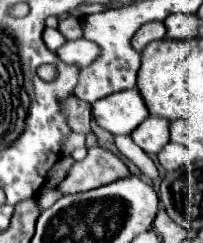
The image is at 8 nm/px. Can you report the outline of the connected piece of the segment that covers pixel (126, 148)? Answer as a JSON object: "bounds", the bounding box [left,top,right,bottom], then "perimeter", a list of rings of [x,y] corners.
{"bounds":[114,136,160,182],"perimeter":[[[114,136],[114,144],[116,144],[116,148],[120,150],[120,154],[126,156],[130,162],[134,162],[136,168],[138,168],[144,176],[148,176],[152,182],[160,176],[160,172],[158,172],[156,164],[152,162],[152,158],[150,158],[142,148],[138,148],[138,146],[132,142],[130,136]]]}

